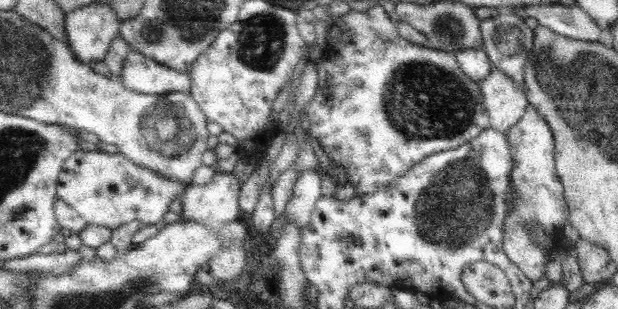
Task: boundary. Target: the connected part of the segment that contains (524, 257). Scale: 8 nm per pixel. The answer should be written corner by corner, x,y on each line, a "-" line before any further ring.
529,104
522,118
505,135
512,155
509,183
512,183
514,208
512,208
513,212
504,218
504,224
502,224
502,245
508,260
518,265
534,284
545,276
544,266
548,262
548,252
534,244
527,232
534,225
554,235
558,230
563,230
564,223
569,221
570,212
562,181
556,174
554,135
546,118
538,113
534,105

